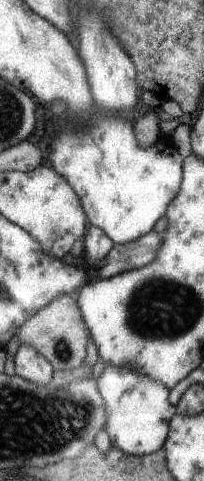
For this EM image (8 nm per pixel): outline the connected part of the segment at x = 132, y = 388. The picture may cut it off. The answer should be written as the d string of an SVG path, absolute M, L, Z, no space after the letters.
M107 364L95 383L106 401L106 432L113 446L121 449L125 455L142 456L155 453L166 445L171 418L177 413L176 406L170 402L170 388L166 384L139 375L131 367L113 367Z

